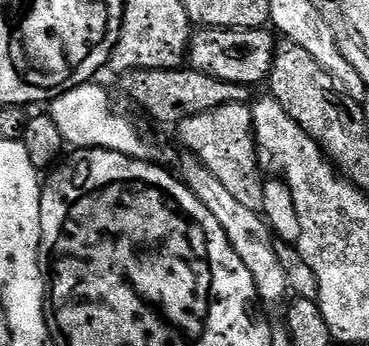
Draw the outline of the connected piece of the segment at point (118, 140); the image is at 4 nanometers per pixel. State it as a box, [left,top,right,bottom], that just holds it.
[50,82,158,161]

